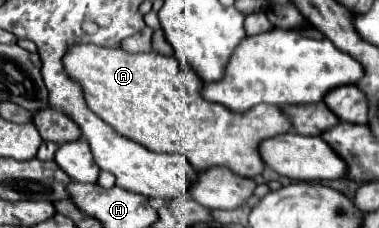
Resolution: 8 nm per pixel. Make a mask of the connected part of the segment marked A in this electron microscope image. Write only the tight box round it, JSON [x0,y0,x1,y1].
[64,44,292,178]

